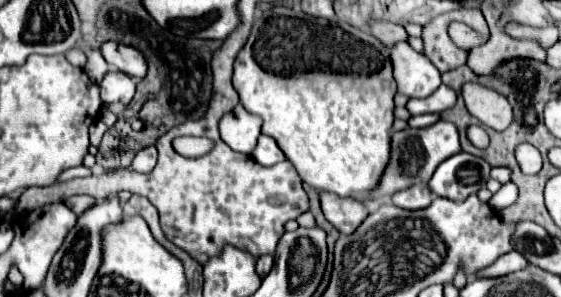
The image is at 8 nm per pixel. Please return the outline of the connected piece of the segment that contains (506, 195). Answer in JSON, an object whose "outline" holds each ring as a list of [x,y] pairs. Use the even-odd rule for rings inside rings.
{"outline":[[[508,182],[508,184],[504,184],[504,186],[490,198],[488,204],[490,204],[496,212],[500,212],[504,206],[514,204],[516,200],[518,200],[518,188],[516,188],[516,184]]]}

